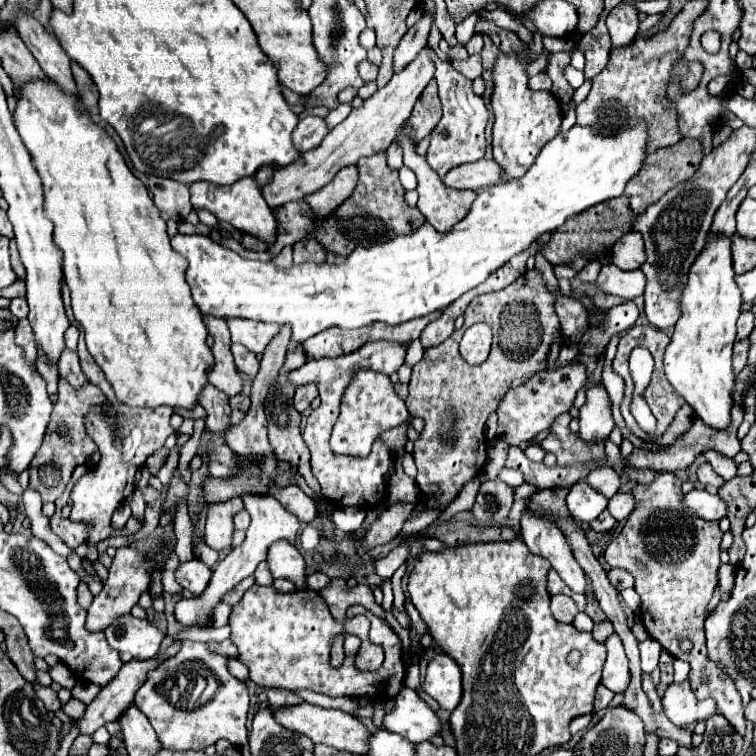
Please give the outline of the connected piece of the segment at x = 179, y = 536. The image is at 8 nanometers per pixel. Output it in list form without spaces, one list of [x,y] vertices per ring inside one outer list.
[[[186,500],[180,502],[180,506],[176,508],[176,516],[174,516],[174,534],[176,534],[176,546],[174,552],[178,554],[180,562],[192,560],[192,536],[194,536],[194,524],[190,522],[188,510],[186,510]]]

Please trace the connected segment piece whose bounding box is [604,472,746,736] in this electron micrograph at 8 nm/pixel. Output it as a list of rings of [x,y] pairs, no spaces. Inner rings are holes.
[[[672,472],[660,474],[652,484],[638,484],[632,494],[636,498],[636,510],[626,520],[622,532],[608,544],[604,558],[610,566],[628,570],[636,584],[634,590],[640,594],[642,622],[648,634],[662,644],[674,658],[690,664],[690,682],[698,698],[714,698],[726,720],[736,728],[740,736],[746,734],[746,720],[736,692],[734,682],[722,672],[720,666],[706,658],[704,620],[706,608],[716,588],[716,574],[720,566],[720,542],[722,530],[718,522],[706,522],[690,514],[682,506],[682,480]],[[642,562],[644,566],[636,566]],[[682,640],[690,640],[694,646],[690,652],[680,648]]]

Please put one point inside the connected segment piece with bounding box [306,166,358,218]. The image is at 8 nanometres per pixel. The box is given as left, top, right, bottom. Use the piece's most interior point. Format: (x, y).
(326, 200)

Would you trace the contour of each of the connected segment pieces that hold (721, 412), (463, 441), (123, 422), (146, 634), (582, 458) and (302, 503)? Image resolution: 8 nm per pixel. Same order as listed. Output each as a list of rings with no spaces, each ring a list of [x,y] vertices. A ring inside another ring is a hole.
[[[706,238],[706,248],[690,266],[688,284],[680,296],[680,318],[674,326],[672,340],[664,352],[664,372],[674,390],[694,408],[696,416],[712,428],[730,424],[734,370],[732,344],[736,340],[736,320],[742,312],[742,294],[734,280],[732,238]]]
[[[526,270],[516,282],[512,282],[510,286],[506,286],[498,292],[476,296],[468,304],[464,318],[466,320],[460,330],[456,330],[446,342],[426,348],[424,358],[416,366],[412,366],[412,378],[408,384],[406,406],[412,416],[424,418],[426,426],[424,426],[418,442],[414,444],[414,452],[412,452],[414,460],[416,460],[416,468],[418,468],[416,482],[420,486],[422,500],[416,504],[414,512],[410,514],[410,520],[414,520],[420,512],[430,510],[430,508],[440,510],[440,512],[446,510],[458,498],[462,488],[484,470],[486,450],[488,450],[486,436],[484,436],[484,424],[486,424],[488,414],[498,408],[498,404],[502,402],[502,396],[510,388],[518,388],[518,384],[524,384],[526,380],[530,380],[530,376],[534,376],[534,372],[544,370],[546,354],[550,350],[554,334],[558,332],[558,316],[554,312],[554,296],[546,290],[546,286],[536,270]],[[476,322],[486,322],[492,328],[494,342],[492,342],[492,352],[482,366],[468,366],[458,352],[458,342],[460,342],[462,334],[466,332],[466,328],[470,328]],[[448,432],[454,434],[452,442],[444,440],[444,434],[448,434]]]
[[[84,338],[78,340],[78,356],[80,356],[80,366],[86,372],[86,378],[90,384],[96,384],[104,396],[108,398],[108,404],[112,408],[116,408],[114,416],[106,416],[106,412],[102,412],[102,408],[94,406],[88,414],[86,414],[86,432],[90,434],[90,438],[98,444],[98,450],[102,454],[100,462],[94,464],[86,476],[82,476],[74,490],[72,490],[72,512],[70,512],[70,520],[74,522],[88,522],[90,524],[90,554],[86,556],[90,562],[96,560],[96,550],[92,548],[96,542],[112,536],[112,528],[110,528],[110,518],[114,514],[114,510],[120,506],[120,502],[124,502],[134,490],[136,490],[136,472],[138,468],[148,460],[148,456],[152,456],[158,448],[164,446],[164,440],[174,432],[170,428],[170,416],[172,416],[172,408],[128,408],[128,404],[122,404],[116,400],[114,396],[114,388],[110,386],[110,382],[106,380],[104,372],[96,366],[94,358],[90,356]],[[110,420],[114,420],[116,428],[110,426]],[[126,432],[132,432],[134,436],[126,438]],[[116,444],[122,444],[122,448],[118,448]]]
[[[132,614],[114,620],[104,634],[112,648],[118,652],[128,652],[136,660],[154,658],[164,638],[164,634],[152,622],[134,618]]]
[[[566,412],[562,416],[558,416],[558,420],[554,420],[554,424],[550,426],[550,434],[540,442],[540,446],[546,450],[546,452],[552,452],[556,458],[558,458],[558,466],[570,466],[570,464],[586,464],[590,460],[596,460],[596,462],[602,462],[606,452],[604,452],[604,440],[602,444],[584,444],[582,438],[574,432],[570,432],[568,424],[570,424],[572,416]]]
[[[274,482],[268,484],[268,494],[274,496],[290,514],[294,514],[302,524],[310,524],[316,520],[318,510],[310,496],[306,496],[298,486],[278,488]]]

